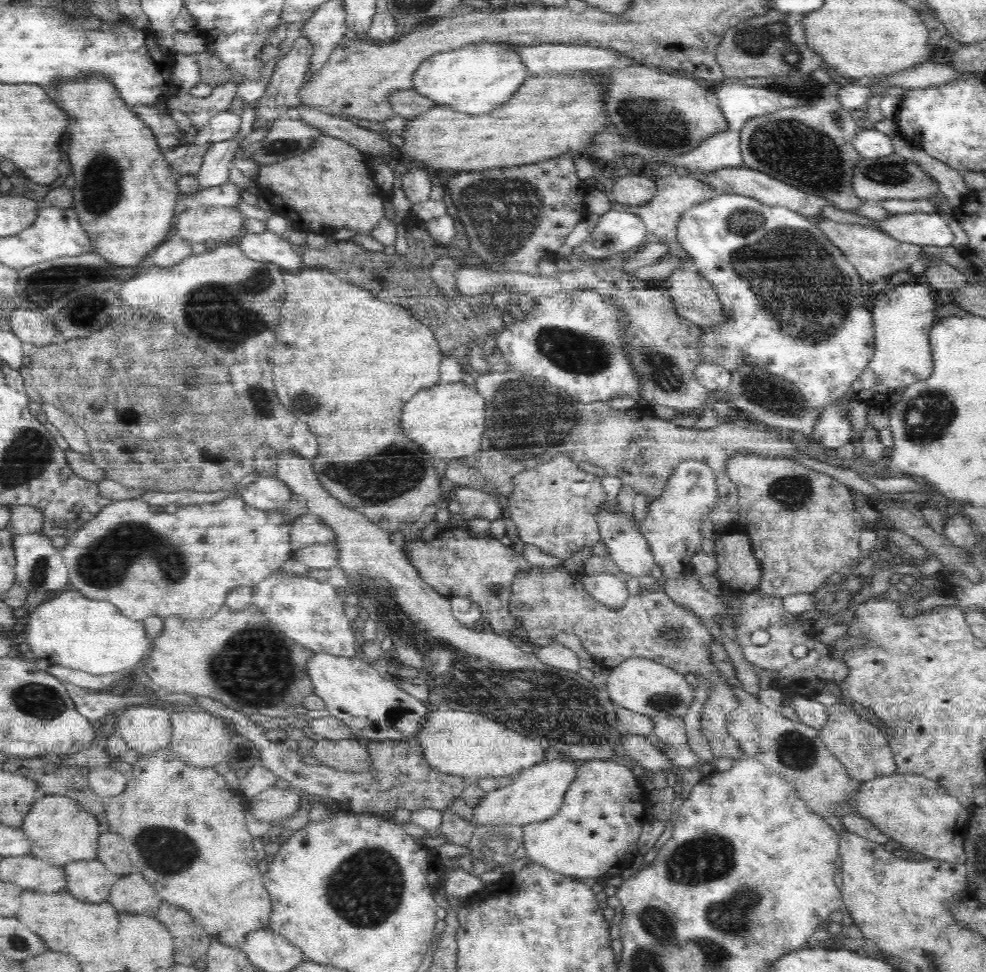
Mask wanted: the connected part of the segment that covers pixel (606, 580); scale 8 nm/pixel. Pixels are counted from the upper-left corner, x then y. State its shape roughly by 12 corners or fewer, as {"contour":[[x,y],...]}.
{"contour":[[614,573],[585,574],[580,582],[608,608],[622,608],[629,597]]}

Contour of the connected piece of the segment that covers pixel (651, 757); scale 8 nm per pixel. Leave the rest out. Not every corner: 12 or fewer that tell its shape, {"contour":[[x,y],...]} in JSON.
{"contour":[[623,736],[626,755],[648,771],[673,764],[646,737]]}

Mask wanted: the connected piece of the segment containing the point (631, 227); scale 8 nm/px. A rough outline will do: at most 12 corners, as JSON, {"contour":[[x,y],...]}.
{"contour":[[615,206],[581,244],[600,261],[646,242],[640,216]]}

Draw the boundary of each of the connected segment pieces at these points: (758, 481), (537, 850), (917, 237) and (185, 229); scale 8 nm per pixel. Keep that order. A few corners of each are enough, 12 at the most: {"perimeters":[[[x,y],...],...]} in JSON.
{"perimeters":[[[735,454],[761,592],[847,575],[865,524],[849,487]],[[619,759],[583,762],[556,815],[523,826],[529,860],[618,872],[653,820]],[[940,212],[874,220],[896,240],[950,246],[954,233]],[[188,206],[174,237],[228,242],[244,219],[233,206]]]}

